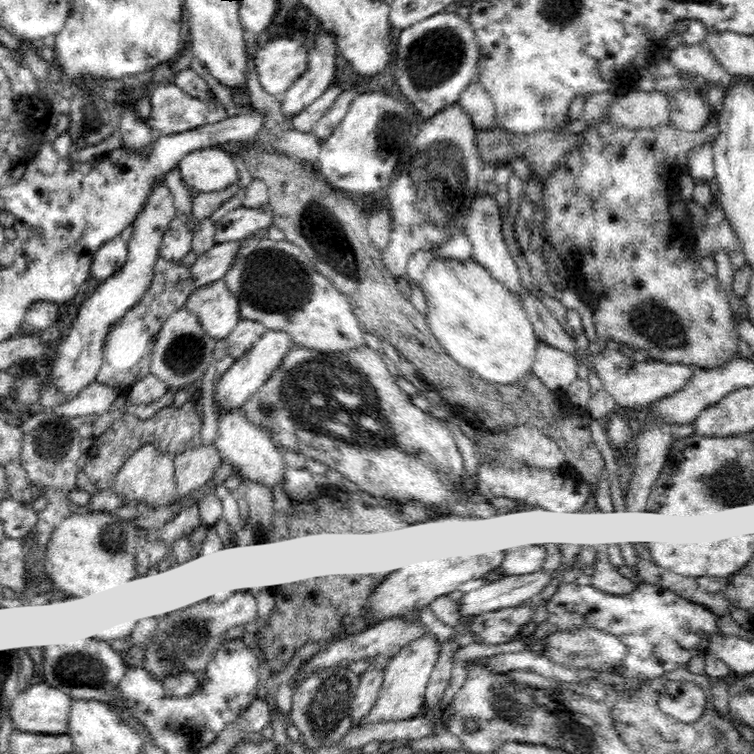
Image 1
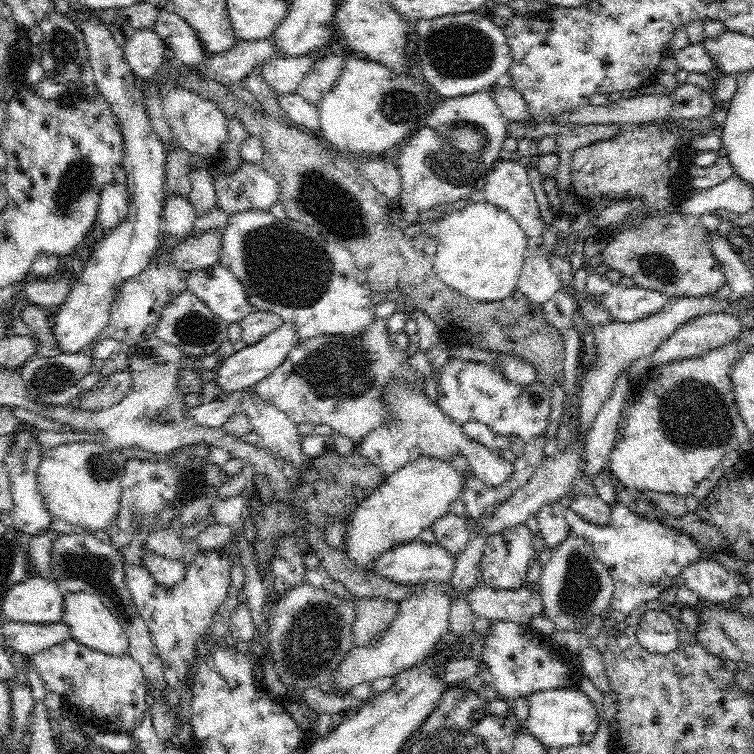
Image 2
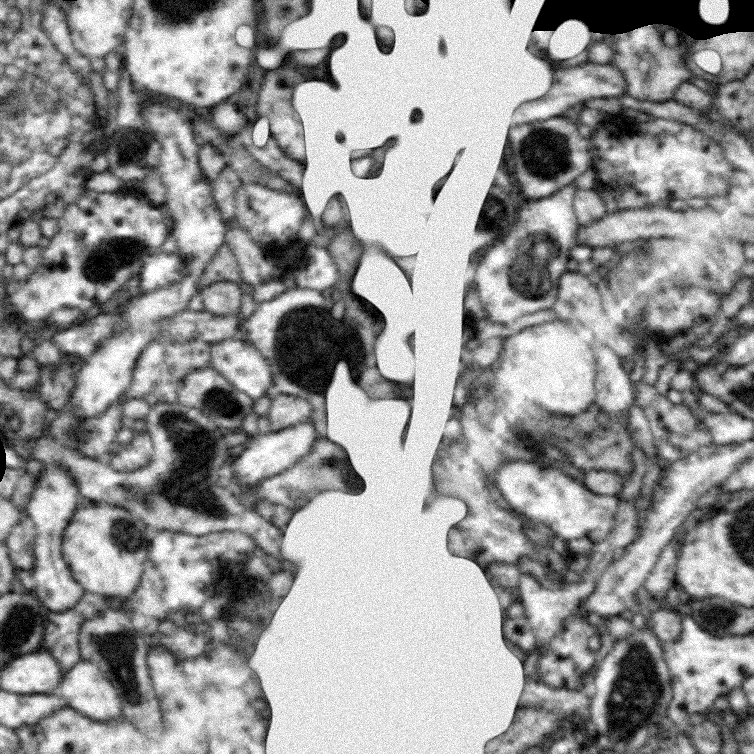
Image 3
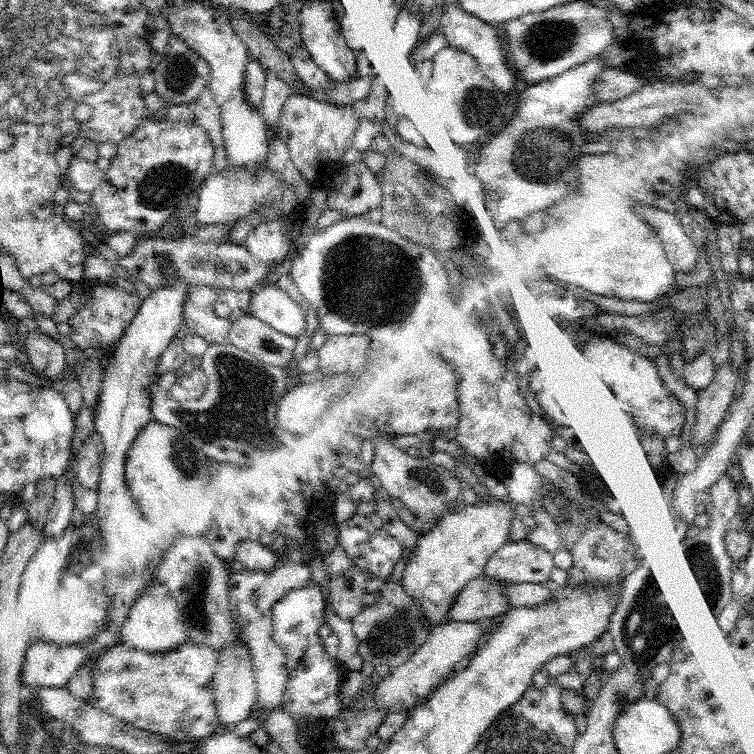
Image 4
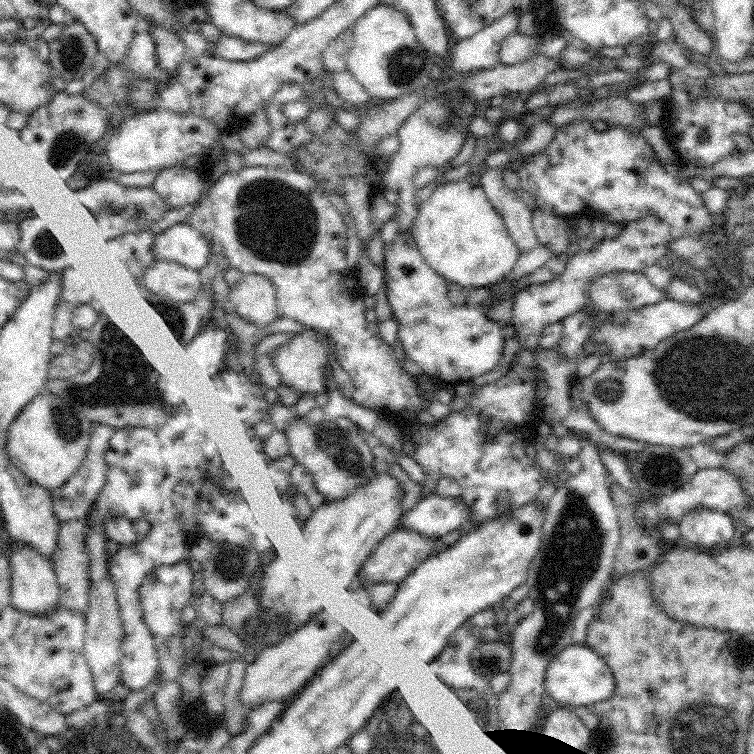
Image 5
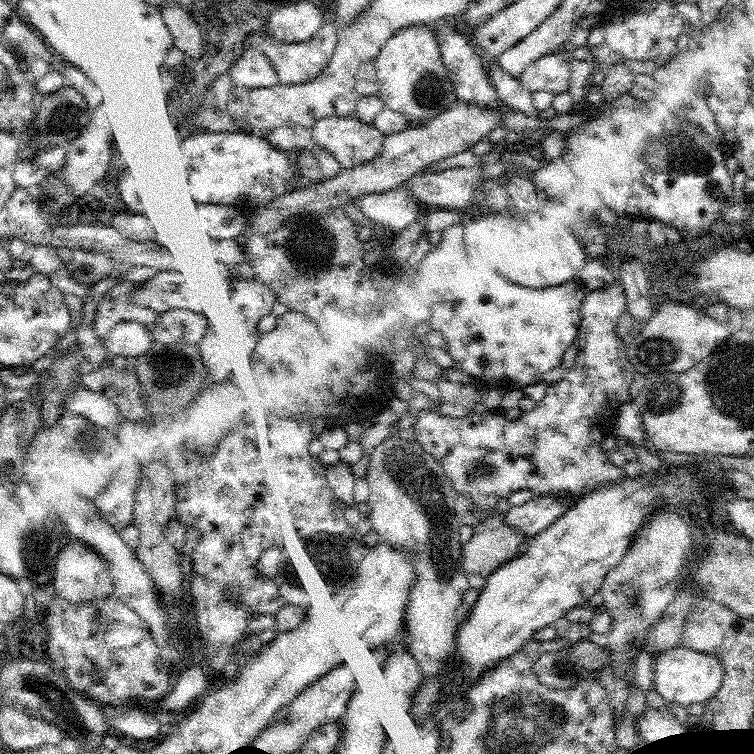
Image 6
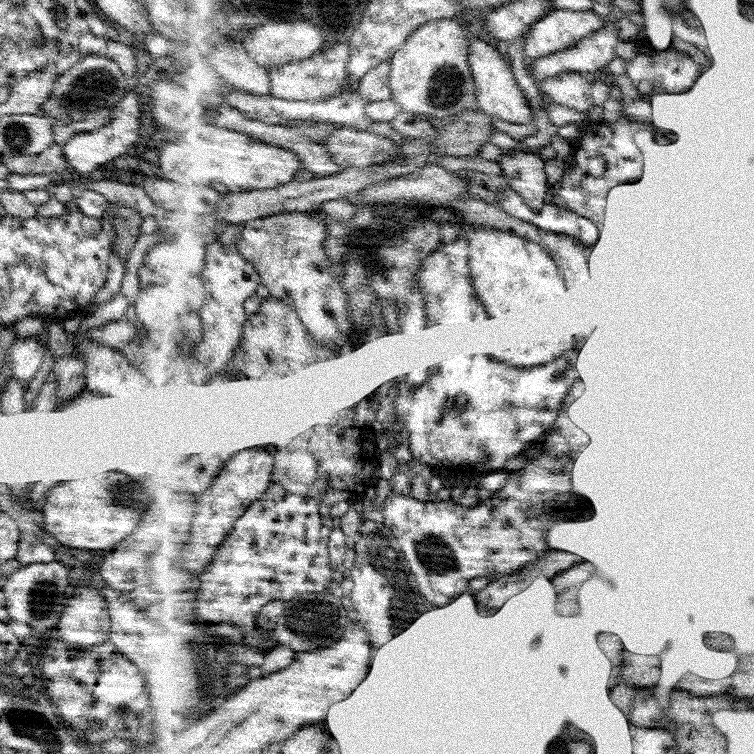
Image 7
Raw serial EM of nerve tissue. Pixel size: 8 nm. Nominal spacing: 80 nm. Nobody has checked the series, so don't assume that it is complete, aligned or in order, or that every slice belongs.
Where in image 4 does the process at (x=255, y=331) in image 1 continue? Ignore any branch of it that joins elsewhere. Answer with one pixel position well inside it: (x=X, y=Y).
(x=339, y=354)

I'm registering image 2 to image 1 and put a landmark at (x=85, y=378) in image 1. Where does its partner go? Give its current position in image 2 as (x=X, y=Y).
(x=91, y=326)

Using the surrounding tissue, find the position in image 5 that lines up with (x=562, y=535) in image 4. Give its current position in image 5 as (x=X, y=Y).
(x=465, y=485)

